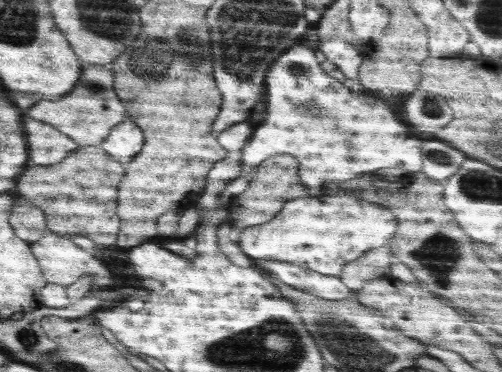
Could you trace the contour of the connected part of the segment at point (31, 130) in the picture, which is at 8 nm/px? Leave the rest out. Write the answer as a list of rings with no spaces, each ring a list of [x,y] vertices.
[[[24,119],[24,129],[32,165],[54,165],[80,147],[70,137],[66,137],[64,133],[42,121]]]

